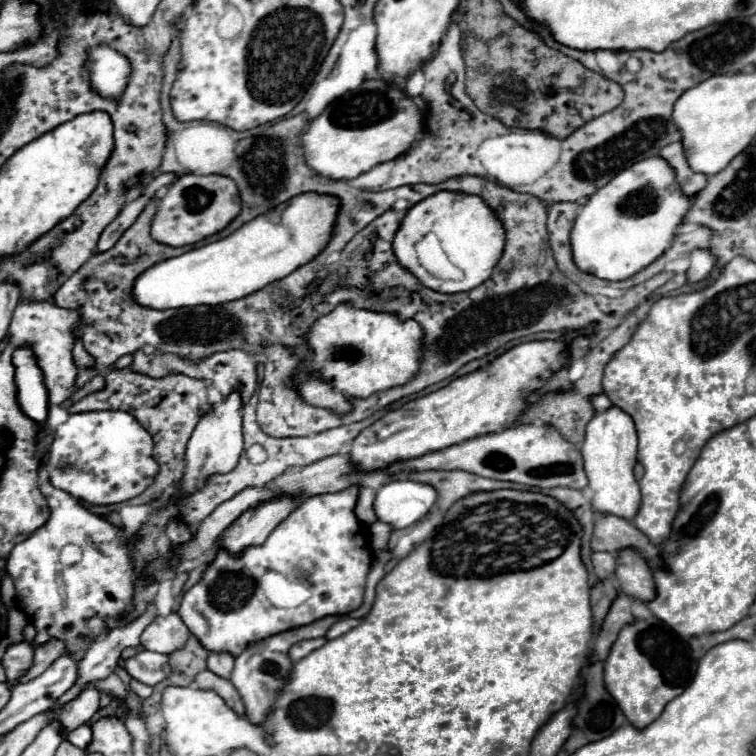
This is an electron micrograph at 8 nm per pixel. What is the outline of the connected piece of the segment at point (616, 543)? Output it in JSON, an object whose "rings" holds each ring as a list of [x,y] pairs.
{"rings":[[[595,513],[591,549],[613,553],[617,551],[617,547],[621,547],[621,543],[637,543],[645,559],[653,559],[653,551],[657,551],[657,547],[649,543],[649,539],[637,535],[637,529],[627,519],[611,513]]]}

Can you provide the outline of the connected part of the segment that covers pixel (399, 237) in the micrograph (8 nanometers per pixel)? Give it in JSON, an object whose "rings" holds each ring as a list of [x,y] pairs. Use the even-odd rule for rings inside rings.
{"rings":[[[441,191],[437,195],[427,197],[425,201],[413,205],[405,219],[401,221],[395,239],[393,239],[393,253],[401,267],[405,267],[409,273],[413,273],[425,287],[439,291],[439,293],[461,293],[475,289],[483,281],[489,279],[493,267],[497,265],[497,259],[501,257],[505,245],[505,229],[501,227],[501,221],[489,207],[485,207],[483,199],[477,199],[477,195],[461,195],[453,191]],[[427,233],[435,233],[441,241],[441,247],[445,249],[449,261],[463,271],[461,281],[443,281],[433,275],[429,275],[423,265],[419,263],[415,255],[415,243],[423,239]]]}

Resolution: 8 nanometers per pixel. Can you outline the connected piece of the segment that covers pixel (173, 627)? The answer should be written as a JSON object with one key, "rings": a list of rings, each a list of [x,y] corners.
{"rings":[[[179,613],[159,615],[153,623],[145,627],[141,633],[141,647],[157,653],[173,653],[181,649],[189,639],[189,629],[179,617]]]}

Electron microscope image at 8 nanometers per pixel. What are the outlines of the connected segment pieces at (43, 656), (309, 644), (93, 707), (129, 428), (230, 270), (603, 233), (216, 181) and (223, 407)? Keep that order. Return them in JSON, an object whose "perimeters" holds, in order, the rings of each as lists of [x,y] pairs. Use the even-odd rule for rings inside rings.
{"perimeters":[[[[49,639],[45,643],[31,643],[31,647],[33,647],[33,665],[19,677],[19,681],[23,681],[23,683],[39,677],[67,649],[65,641],[61,641],[61,639]]],[[[309,639],[309,641],[299,641],[289,649],[289,659],[295,663],[299,659],[303,659],[305,655],[309,655],[309,651],[315,651],[317,647],[321,647],[321,643],[325,643],[327,639]]],[[[89,685],[61,709],[61,719],[65,719],[65,733],[69,733],[73,727],[85,725],[97,713],[97,709],[99,709],[99,689],[95,685]]],[[[89,411],[75,413],[55,429],[55,439],[49,447],[49,461],[45,463],[53,487],[69,491],[73,497],[83,499],[93,505],[111,505],[123,503],[139,495],[147,485],[153,483],[153,477],[159,471],[159,465],[153,459],[153,441],[149,433],[125,411]]],[[[297,195],[219,241],[151,265],[135,277],[131,297],[143,307],[173,309],[221,305],[251,295],[317,257],[325,247],[325,239],[333,235],[335,215],[337,203],[333,199],[325,199],[325,195]]],[[[661,157],[643,159],[633,167],[627,167],[625,171],[615,175],[605,187],[597,189],[575,217],[569,237],[575,265],[581,271],[591,273],[605,281],[623,281],[635,275],[637,271],[645,269],[649,263],[653,263],[669,249],[675,229],[685,217],[685,211],[689,211],[691,201],[693,197],[685,199],[685,195],[677,191],[677,183],[673,183],[673,167],[669,167]]],[[[181,175],[169,185],[151,221],[151,237],[171,247],[193,245],[225,229],[241,211],[241,199],[233,179],[223,175]]],[[[233,389],[221,403],[219,407],[213,407],[209,413],[205,413],[195,431],[193,437],[189,439],[187,445],[187,453],[185,453],[185,461],[187,467],[183,471],[183,477],[179,481],[179,487],[175,489],[175,497],[181,495],[189,495],[193,491],[197,491],[197,487],[201,487],[201,483],[205,483],[205,479],[217,471],[225,473],[231,471],[237,465],[237,459],[243,451],[243,433],[241,433],[241,393],[237,389]]]]}

